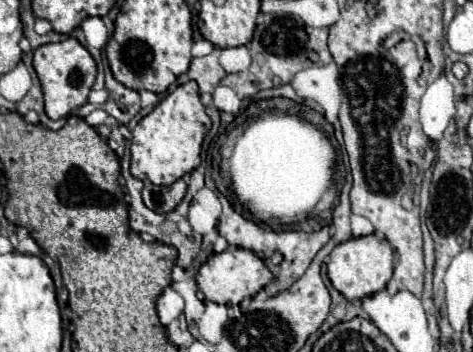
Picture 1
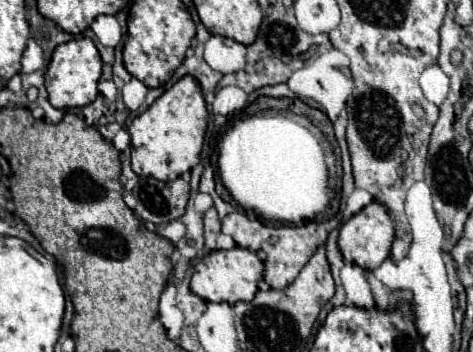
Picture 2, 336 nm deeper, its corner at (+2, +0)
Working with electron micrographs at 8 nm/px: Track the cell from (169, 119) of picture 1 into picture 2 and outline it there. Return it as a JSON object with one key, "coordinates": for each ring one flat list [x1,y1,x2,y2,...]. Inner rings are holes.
{"coordinates":[[184,76,128,126,132,138,132,170,138,176,152,176,162,182,176,180,192,170,200,162,206,120,208,110,200,84,192,76]]}

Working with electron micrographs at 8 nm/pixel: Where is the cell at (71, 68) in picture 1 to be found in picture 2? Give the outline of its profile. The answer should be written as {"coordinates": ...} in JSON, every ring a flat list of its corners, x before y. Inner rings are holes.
{"coordinates":[[74,38,70,42,56,46,44,74,50,104,58,110,90,104,98,96,100,74,102,74,102,60,90,38]]}

